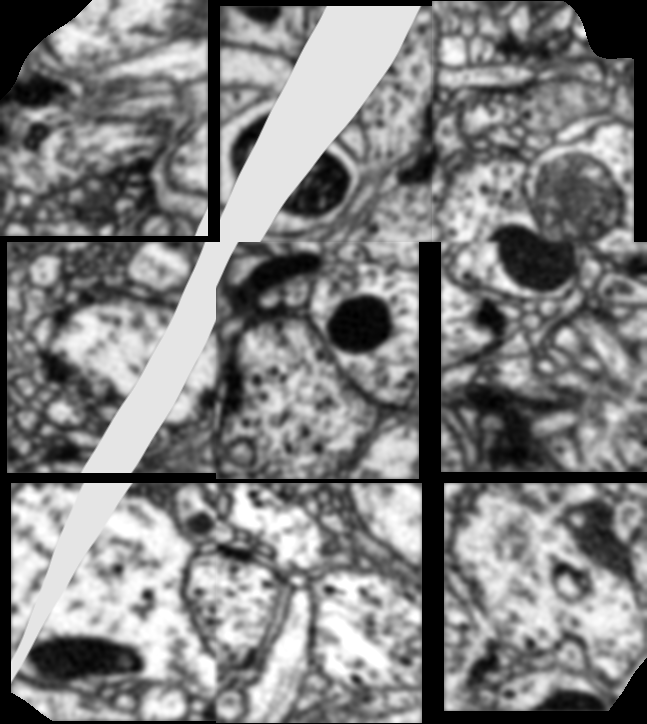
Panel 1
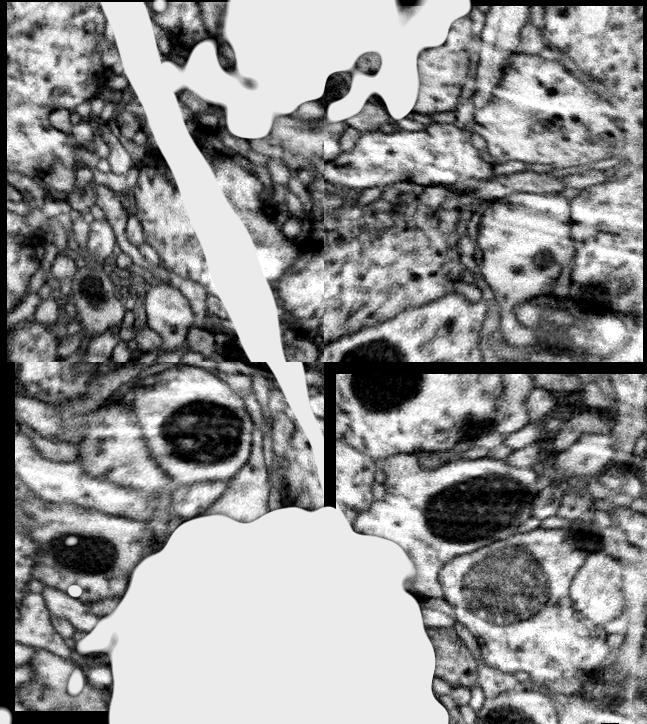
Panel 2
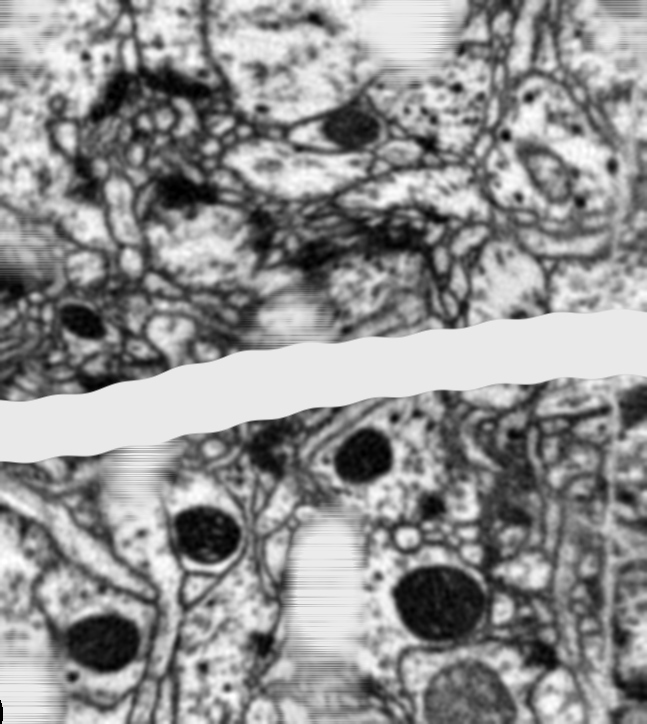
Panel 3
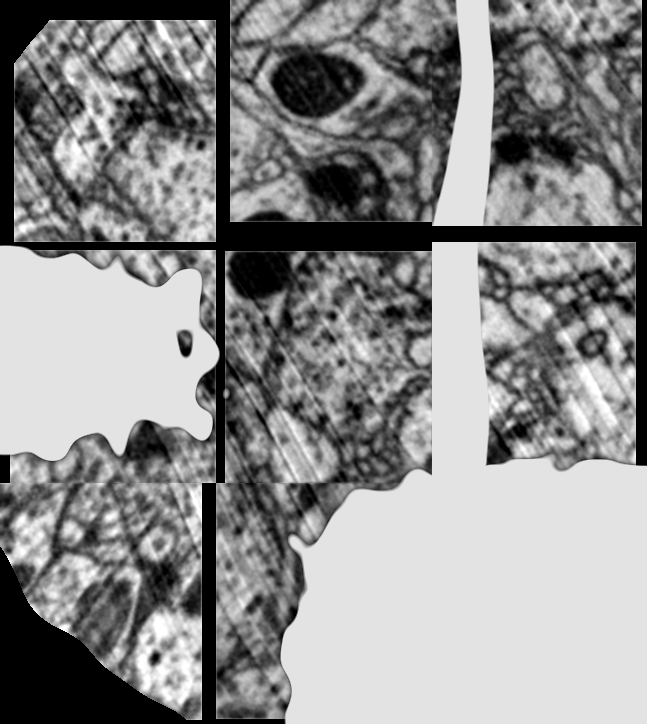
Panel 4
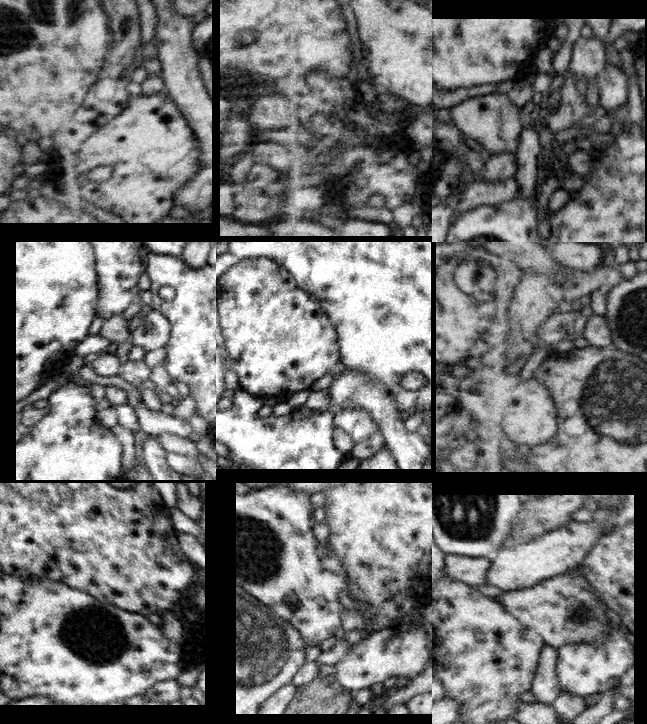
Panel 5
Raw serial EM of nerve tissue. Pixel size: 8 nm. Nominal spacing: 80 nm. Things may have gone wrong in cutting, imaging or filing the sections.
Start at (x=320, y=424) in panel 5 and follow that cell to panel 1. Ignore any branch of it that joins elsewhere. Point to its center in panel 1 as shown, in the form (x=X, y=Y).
(x=283, y=526)

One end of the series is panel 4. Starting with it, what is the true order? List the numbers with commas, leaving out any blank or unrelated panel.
4, 5, 1, 2, 3

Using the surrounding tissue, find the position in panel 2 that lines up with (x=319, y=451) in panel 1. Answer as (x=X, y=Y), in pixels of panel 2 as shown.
(x=435, y=235)

